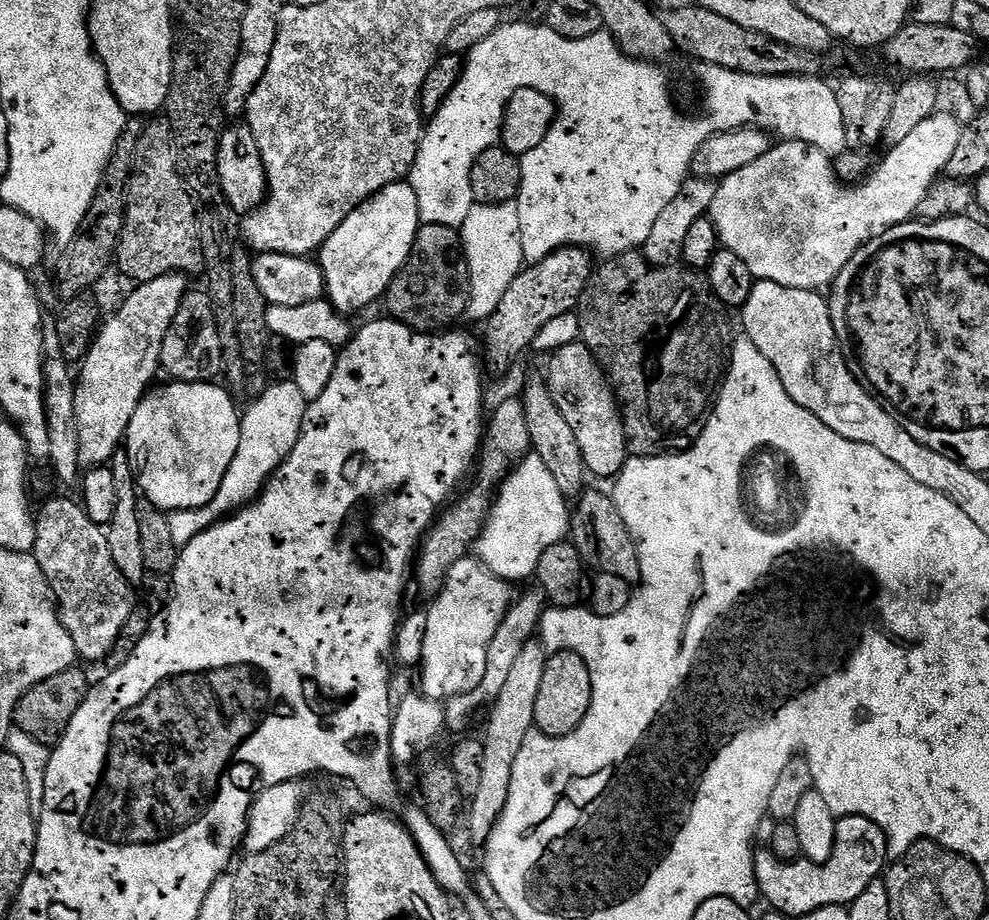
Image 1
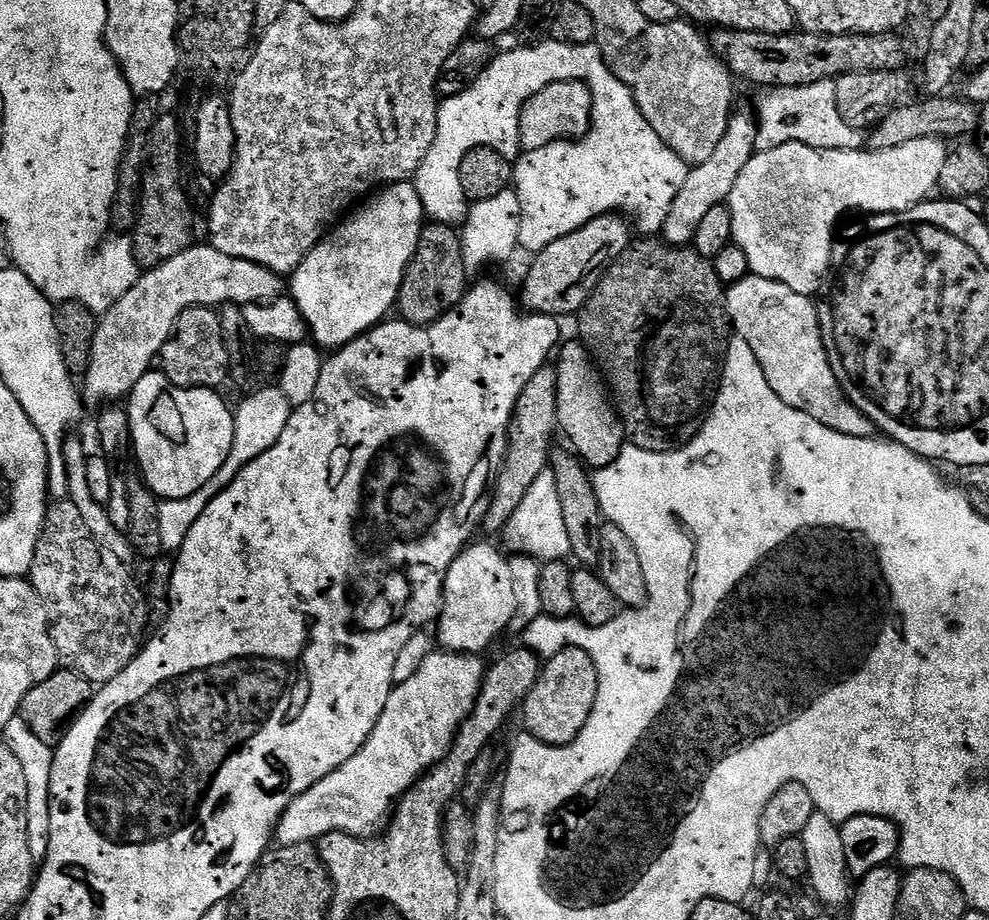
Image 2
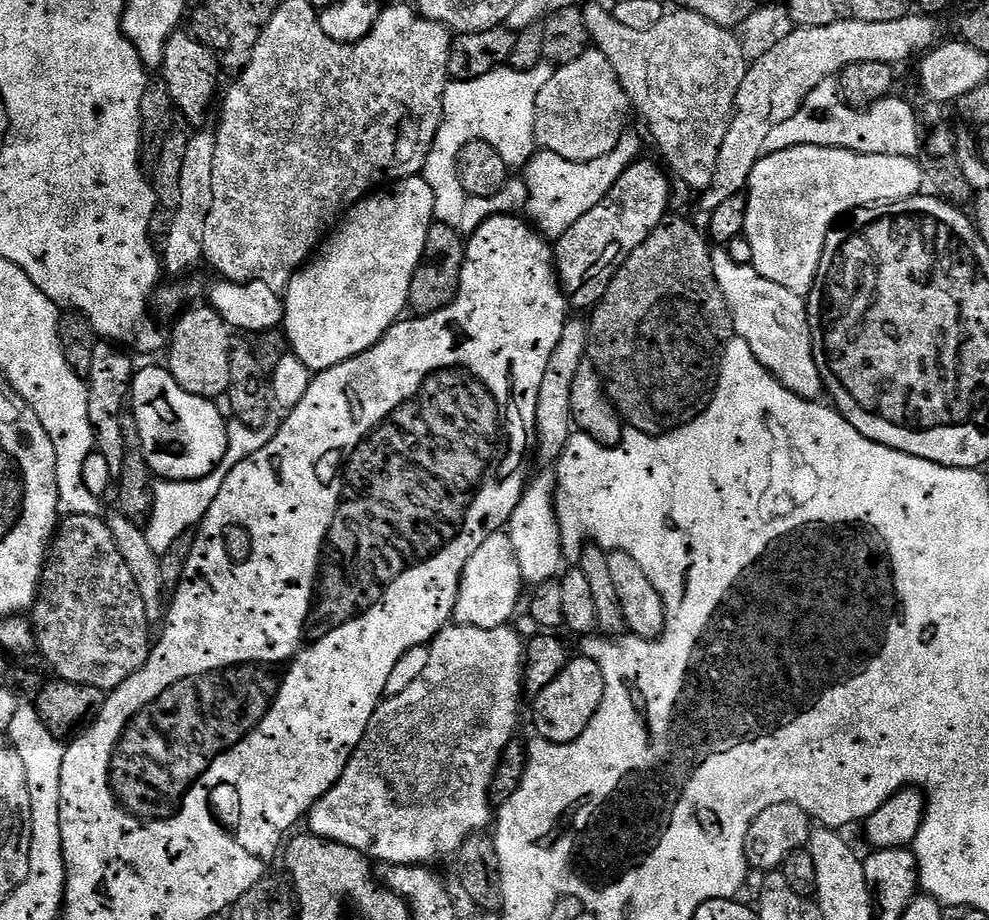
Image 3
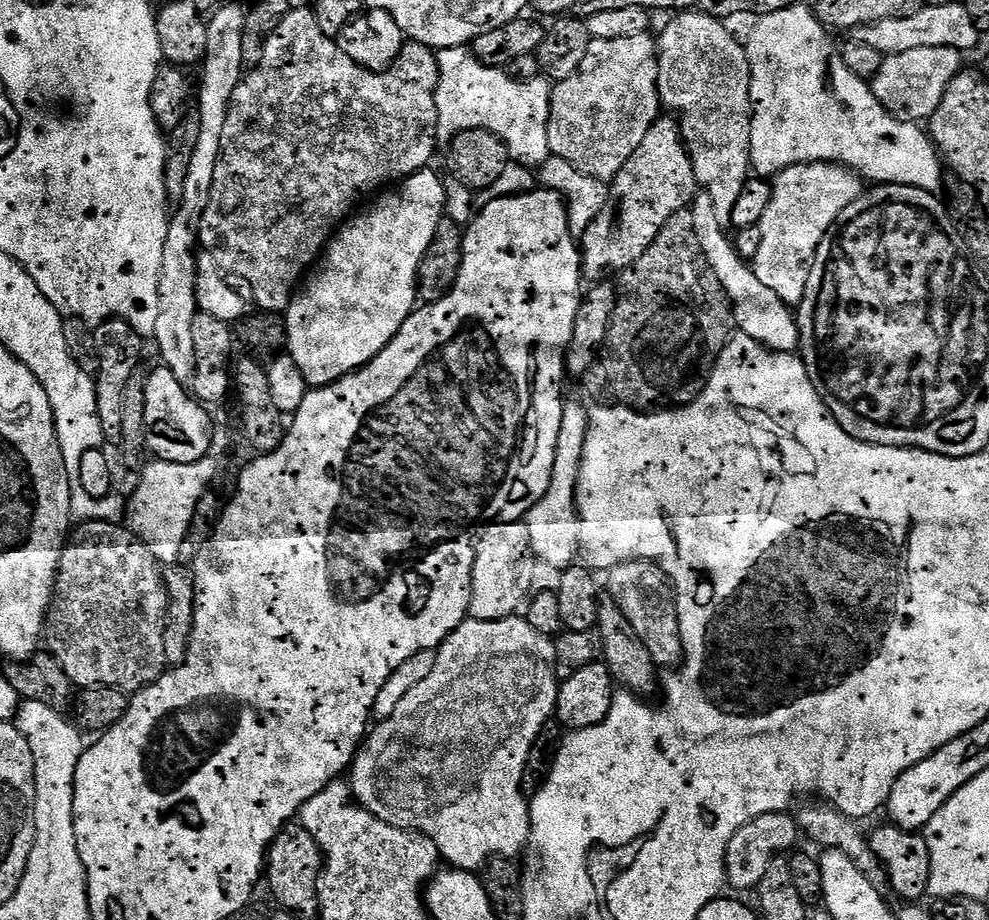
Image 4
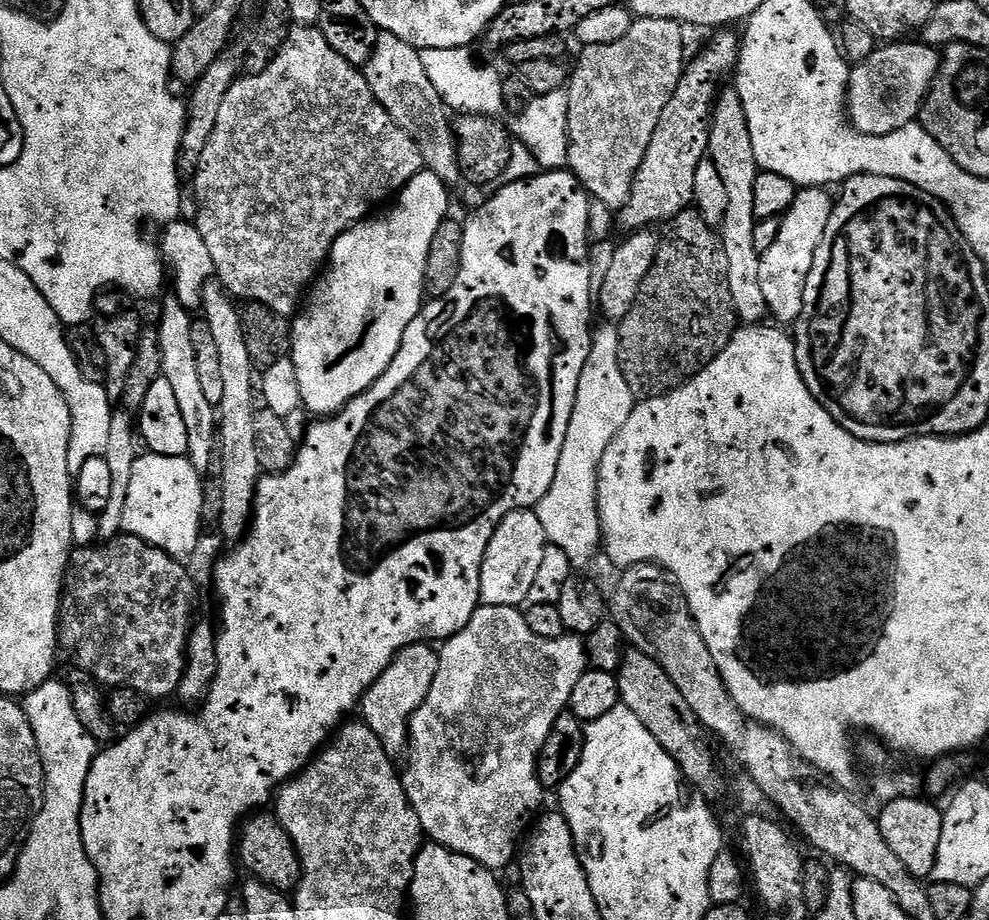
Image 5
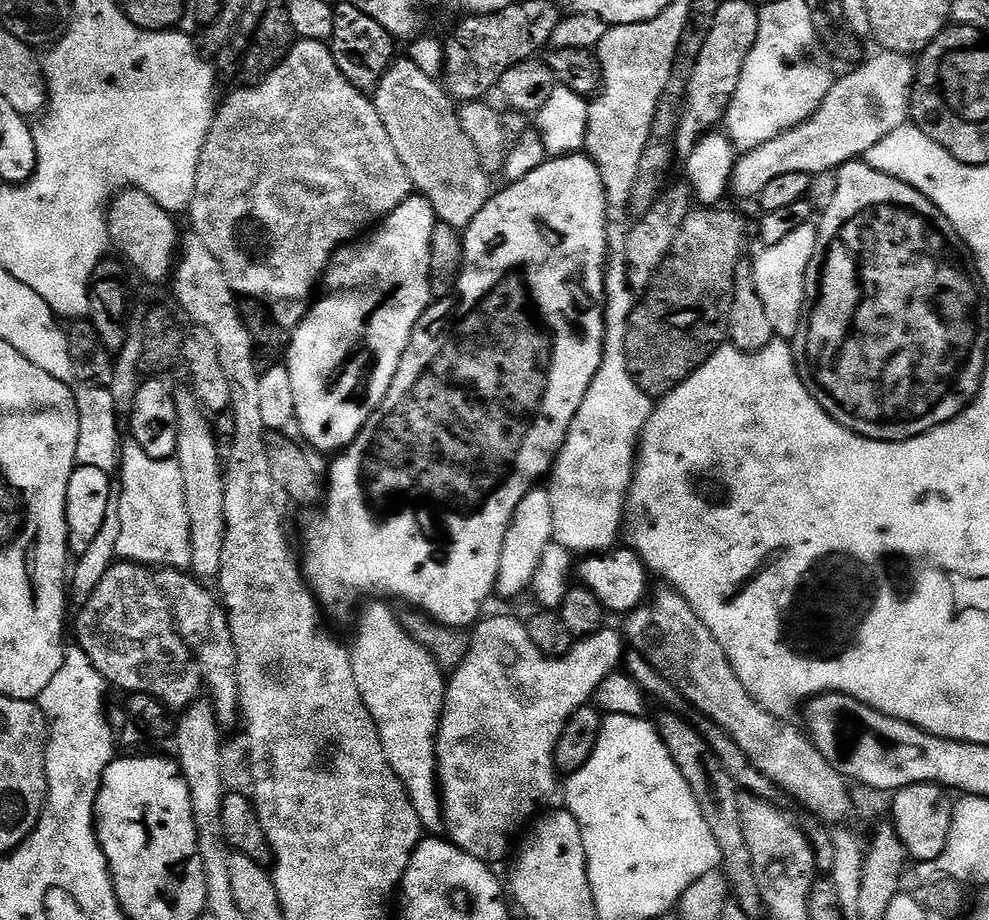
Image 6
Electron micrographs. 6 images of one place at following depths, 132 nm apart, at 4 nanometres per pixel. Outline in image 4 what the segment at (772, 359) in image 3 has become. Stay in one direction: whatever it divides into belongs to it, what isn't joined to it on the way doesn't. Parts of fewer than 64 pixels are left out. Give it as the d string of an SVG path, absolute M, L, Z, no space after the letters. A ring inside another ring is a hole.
M706 194L697 195L692 201L690 210L694 214L694 230L698 234L700 249L704 251L704 257L708 265L714 270L718 282L724 287L724 296L730 301L730 311L735 327L743 335L757 340L771 352L795 353L800 348L800 325L795 311L770 286L762 286L758 282L755 272L747 263L740 261L738 253L732 249L730 241L724 237L720 224L715 220L718 209L712 205L712 199Z

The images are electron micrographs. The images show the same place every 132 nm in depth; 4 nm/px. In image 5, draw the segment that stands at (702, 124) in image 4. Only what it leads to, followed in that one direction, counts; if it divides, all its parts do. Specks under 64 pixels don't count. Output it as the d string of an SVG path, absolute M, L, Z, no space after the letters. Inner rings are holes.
M725 87L716 97L716 107L712 110L712 133L708 139L708 156L714 162L714 166L718 166L718 175L722 177L722 183L726 185L728 205L718 231L722 246L726 250L726 278L730 278L730 298L734 298L737 321L744 326L756 326L763 321L760 320L763 316L769 315L768 300L762 294L762 282L758 282L762 254L758 250L754 250L754 226L757 222L754 214L754 182L758 175L758 169L754 158L754 146L750 143L750 130L746 122L746 114L742 110L742 98L736 92L735 87Z

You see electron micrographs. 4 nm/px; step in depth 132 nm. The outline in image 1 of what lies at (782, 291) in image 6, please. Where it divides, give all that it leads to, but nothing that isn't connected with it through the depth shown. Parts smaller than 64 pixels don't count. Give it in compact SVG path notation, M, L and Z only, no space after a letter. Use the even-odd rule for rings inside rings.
M943 110L937 111L935 115L919 123L914 131L911 132L911 135L908 135L896 148L887 149L886 155L888 157L881 164L879 161L871 175L855 186L849 186L836 177L836 171L832 165L833 157L827 156L825 152L810 146L806 142L785 140L777 143L766 154L762 154L762 158L758 158L758 162L750 162L750 166L742 166L742 170L734 170L734 174L724 177L723 180L716 184L710 219L712 219L714 226L718 230L721 245L731 250L734 254L738 254L738 258L742 258L742 262L746 262L746 266L750 266L750 274L754 274L757 280L773 280L778 282L778 286L810 290L811 292L827 289L836 281L836 275L844 269L846 262L850 262L850 258L854 258L854 254L863 244L878 238L883 232L890 230L894 226L909 223L919 213L920 204L924 202L932 186L937 180L941 179L942 173L947 169L950 158L954 155L956 147L958 147L958 138L961 131L962 124L959 124L950 113L943 112Z

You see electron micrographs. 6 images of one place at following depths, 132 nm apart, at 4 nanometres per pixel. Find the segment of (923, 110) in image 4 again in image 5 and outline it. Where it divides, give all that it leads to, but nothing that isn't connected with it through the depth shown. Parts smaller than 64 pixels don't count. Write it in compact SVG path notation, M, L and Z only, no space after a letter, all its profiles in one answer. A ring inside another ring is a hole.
M888 42L877 47L876 53L863 60L851 69L848 77L848 102L846 115L853 128L857 128L862 136L885 136L894 134L894 130L902 130L913 123L920 115L920 108L928 96L930 86L940 69L941 53L930 44L917 42Z

